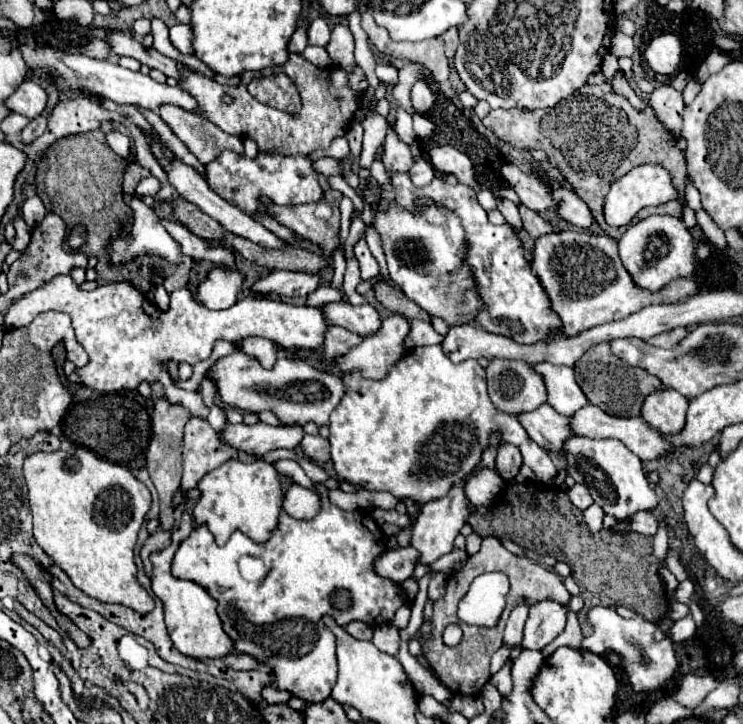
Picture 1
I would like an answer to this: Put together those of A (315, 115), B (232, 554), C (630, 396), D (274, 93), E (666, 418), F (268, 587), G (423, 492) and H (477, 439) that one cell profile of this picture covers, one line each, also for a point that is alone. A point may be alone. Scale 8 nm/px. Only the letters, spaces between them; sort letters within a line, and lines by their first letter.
A
B F
C
D
E
G H

